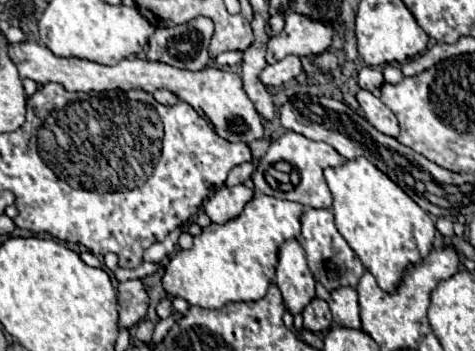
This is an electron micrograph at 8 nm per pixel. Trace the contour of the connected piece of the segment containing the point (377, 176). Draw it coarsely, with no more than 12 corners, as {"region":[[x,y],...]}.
{"region":[[367,157],[327,167],[337,231],[379,287],[433,247],[429,213]]}

